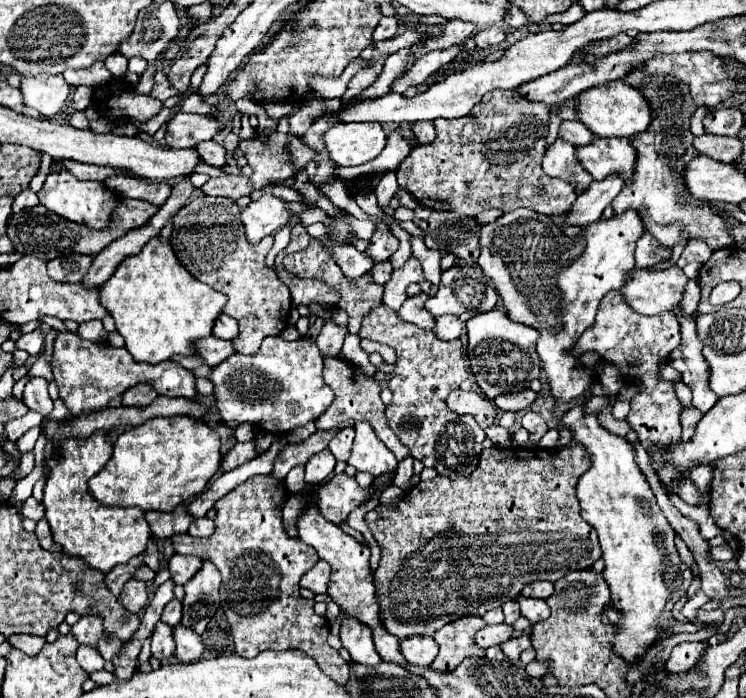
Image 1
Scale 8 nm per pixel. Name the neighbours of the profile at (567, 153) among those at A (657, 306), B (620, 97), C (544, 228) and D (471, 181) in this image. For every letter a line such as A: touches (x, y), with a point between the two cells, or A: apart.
A: apart
B: apart
C: apart
D: touches (556, 177)

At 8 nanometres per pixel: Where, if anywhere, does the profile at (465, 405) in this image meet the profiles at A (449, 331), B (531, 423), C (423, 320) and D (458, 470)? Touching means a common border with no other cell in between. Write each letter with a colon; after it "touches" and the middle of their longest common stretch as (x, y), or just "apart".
A: apart
B: apart
C: apart
D: touches (460, 413)

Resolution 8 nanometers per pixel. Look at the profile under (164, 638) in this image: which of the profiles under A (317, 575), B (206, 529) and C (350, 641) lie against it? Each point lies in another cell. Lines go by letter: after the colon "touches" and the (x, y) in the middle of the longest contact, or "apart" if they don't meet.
A: apart
B: apart
C: apart

